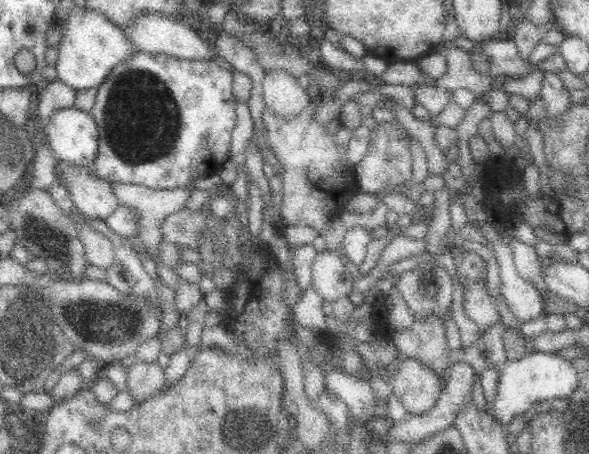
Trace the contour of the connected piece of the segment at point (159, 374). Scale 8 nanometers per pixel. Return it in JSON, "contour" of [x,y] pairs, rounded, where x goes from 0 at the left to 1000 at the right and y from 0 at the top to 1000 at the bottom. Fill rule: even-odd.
{"contour":[[[234,797],[216,822],[216,855],[228,868],[228,892],[233,894],[267,857],[275,857],[278,813],[268,797]]]}

